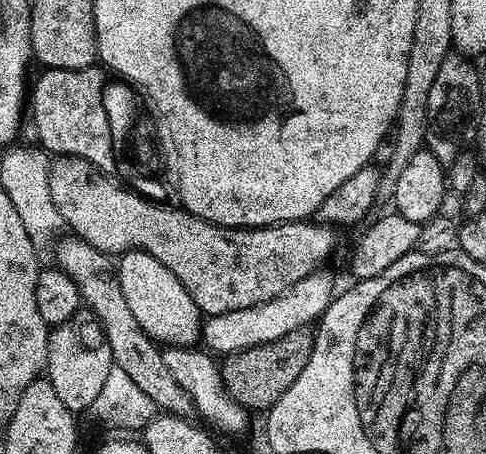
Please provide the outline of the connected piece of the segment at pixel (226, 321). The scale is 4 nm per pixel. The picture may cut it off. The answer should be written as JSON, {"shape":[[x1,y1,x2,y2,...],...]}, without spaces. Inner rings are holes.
{"shape":[[327,269,314,271,309,277,297,281,297,285,293,285,285,293,261,305,210,316,203,324,202,342,204,344,207,342,212,347,207,346,212,352,220,351,220,356,230,357,237,351,244,351,269,341,277,341,285,337,285,333,293,333,302,327,311,327,316,321,322,319,336,291,335,283,331,280]]}

